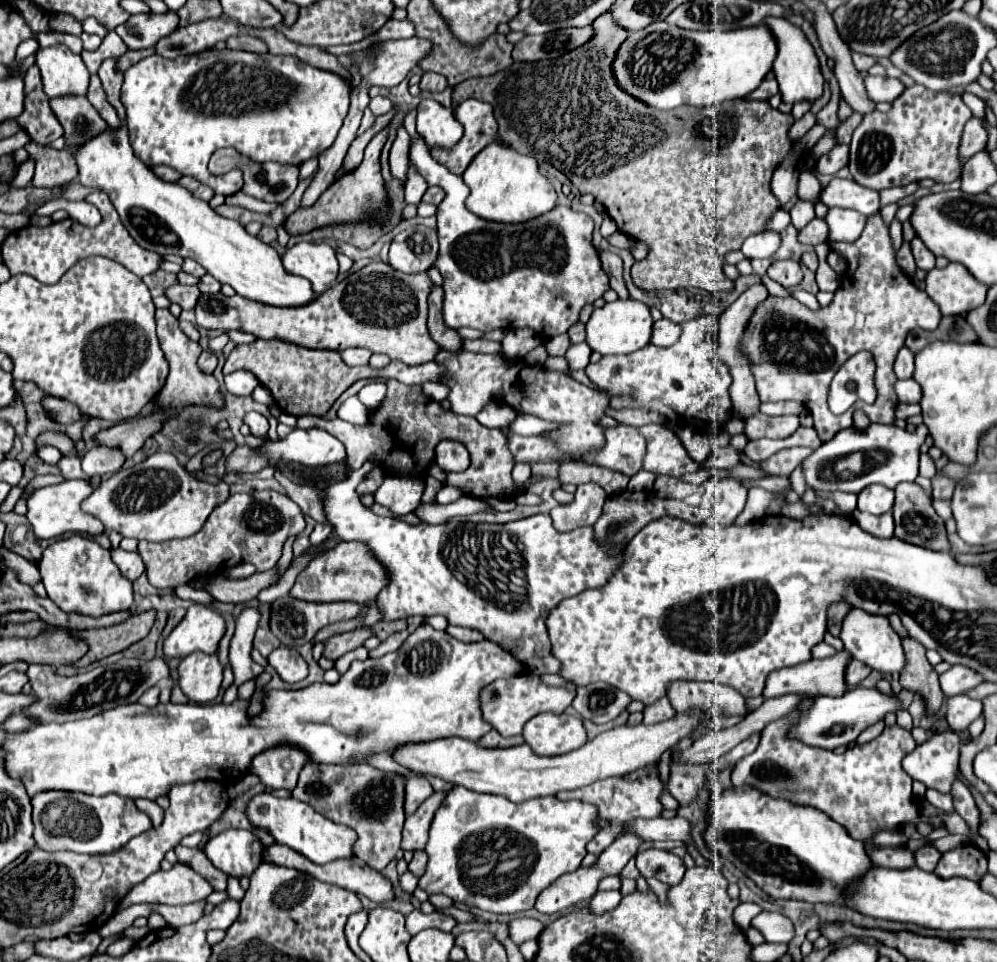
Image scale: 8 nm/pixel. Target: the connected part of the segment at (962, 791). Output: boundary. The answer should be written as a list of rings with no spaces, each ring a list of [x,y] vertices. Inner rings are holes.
[[[962,780],[954,782],[952,798],[954,798],[956,812],[968,822],[968,826],[972,828],[972,836],[974,836],[974,828],[978,828],[978,824],[980,824],[980,810],[974,802],[974,796],[972,796],[970,788]]]

